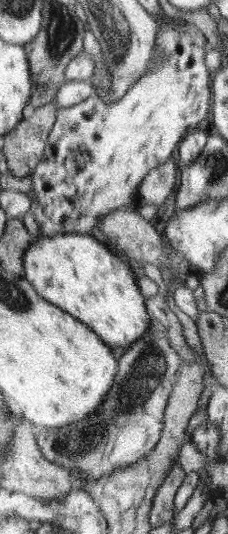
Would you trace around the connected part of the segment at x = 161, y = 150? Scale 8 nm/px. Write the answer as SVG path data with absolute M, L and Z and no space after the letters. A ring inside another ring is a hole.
M166 16L160 20L155 40L155 52L162 61L138 79L122 99L106 105L92 94L80 104L58 109L42 158L32 172L32 202L37 204L31 204L31 209L43 237L70 233L96 236L97 224L104 215L139 204L137 190L142 179L170 156L186 134L196 128L208 128L208 113L212 105L212 92L208 85L212 74L205 64L206 47L206 38L197 25Z

